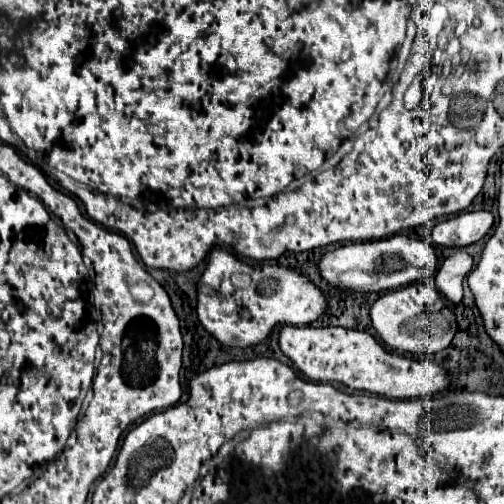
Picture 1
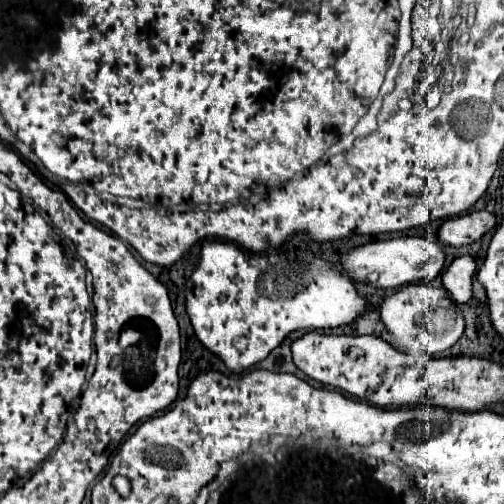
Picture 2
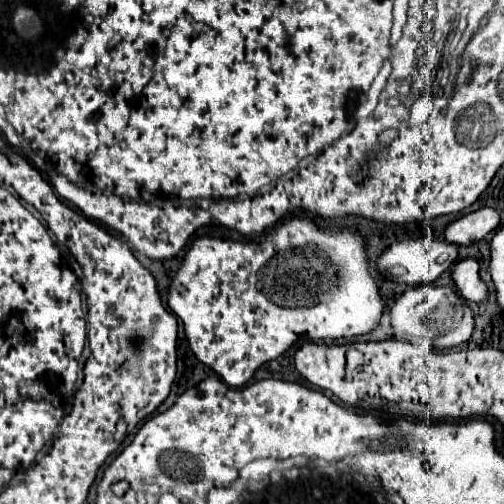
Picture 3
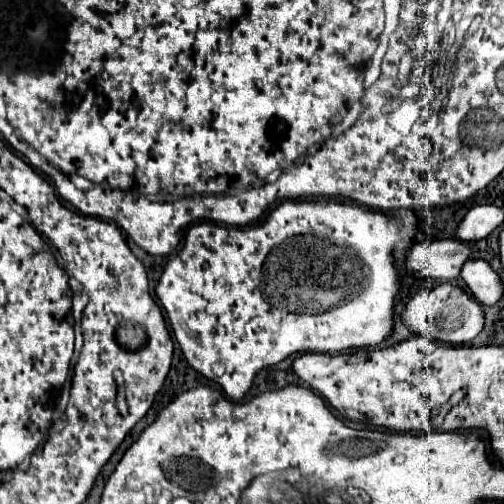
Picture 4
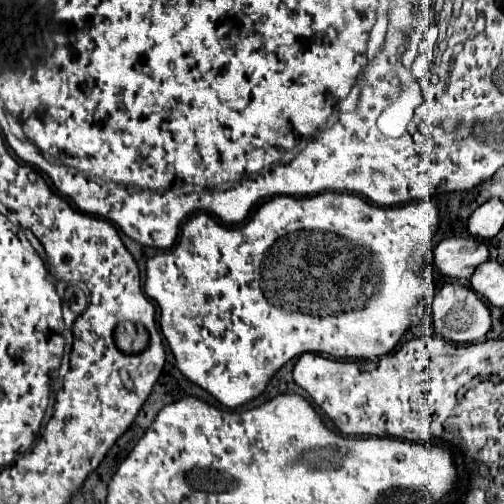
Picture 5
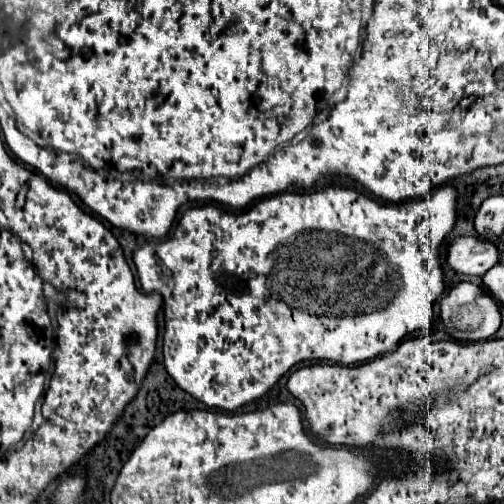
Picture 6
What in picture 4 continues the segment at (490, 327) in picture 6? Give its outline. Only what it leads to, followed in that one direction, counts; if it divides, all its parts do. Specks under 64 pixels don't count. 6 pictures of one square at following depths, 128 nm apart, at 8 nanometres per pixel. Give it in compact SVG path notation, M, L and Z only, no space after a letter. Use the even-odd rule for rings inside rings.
M444 282L432 290L420 290L414 298L410 298L402 312L402 322L420 336L460 346L480 334L484 326L484 312L480 304L472 296L468 296L460 286Z

